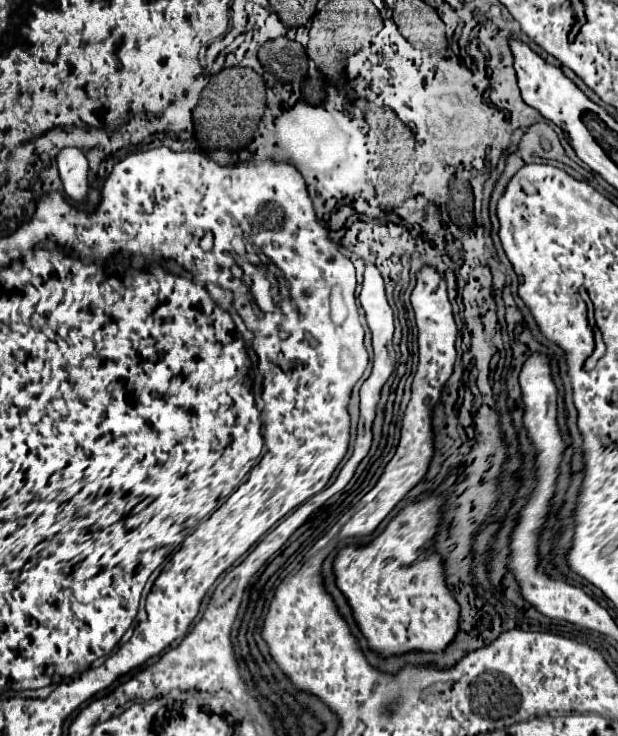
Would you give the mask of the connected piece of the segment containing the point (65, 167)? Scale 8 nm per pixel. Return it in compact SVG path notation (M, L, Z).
M67 147L61 151L61 159L57 167L61 173L61 183L65 187L65 193L73 201L85 203L87 193L89 193L89 181L87 181L89 165L87 165L85 155L75 147Z

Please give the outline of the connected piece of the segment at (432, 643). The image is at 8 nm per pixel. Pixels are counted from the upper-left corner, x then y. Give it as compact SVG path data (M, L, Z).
M423 495L417 503L405 507L373 541L361 549L345 547L335 557L337 585L349 599L359 629L369 639L369 647L379 655L397 655L405 651L443 651L451 637L455 637L459 605L445 587L443 565L437 553L431 549L433 535L437 531L441 511L441 499L435 495Z

